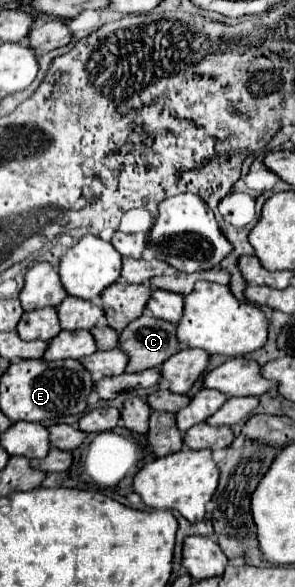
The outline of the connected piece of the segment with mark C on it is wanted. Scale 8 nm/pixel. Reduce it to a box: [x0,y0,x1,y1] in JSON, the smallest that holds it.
[119,315,181,373]

